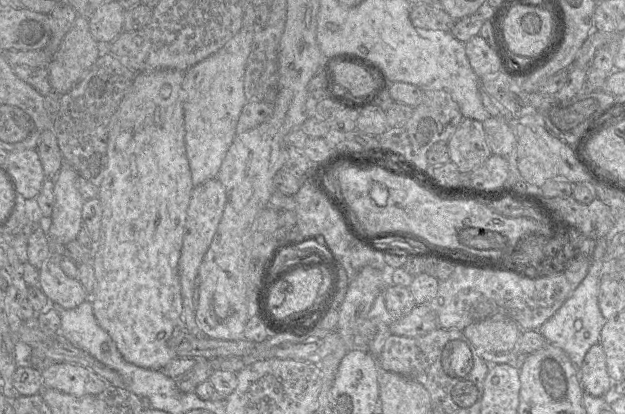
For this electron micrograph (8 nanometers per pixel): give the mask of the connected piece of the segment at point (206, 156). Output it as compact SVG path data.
M243 27L218 51L184 73L185 145L193 186L217 178L222 162L236 137L236 126L247 99L244 78L257 27Z

